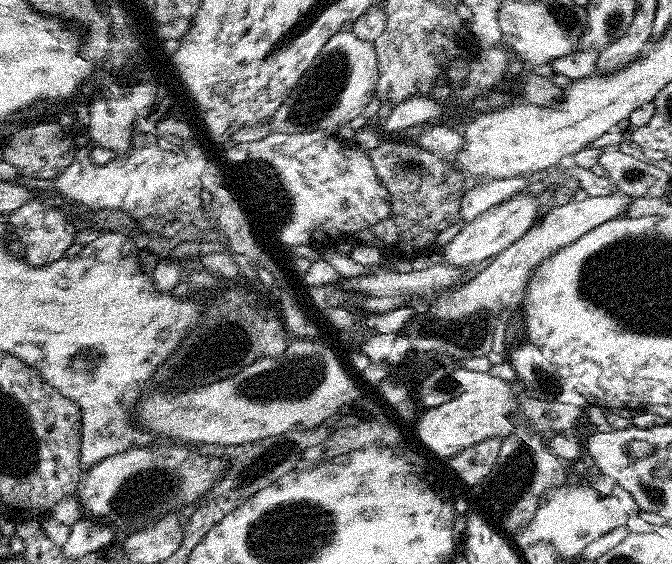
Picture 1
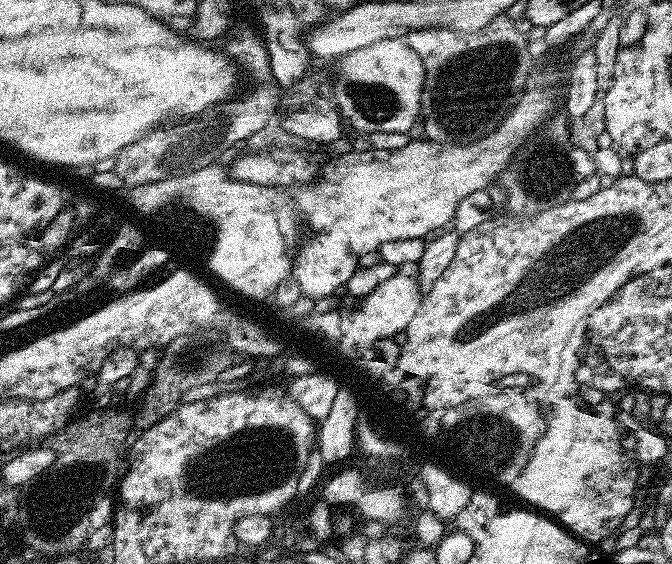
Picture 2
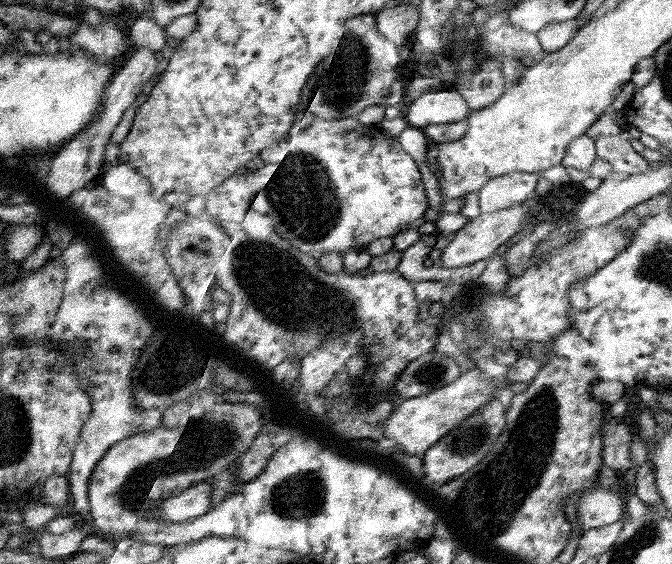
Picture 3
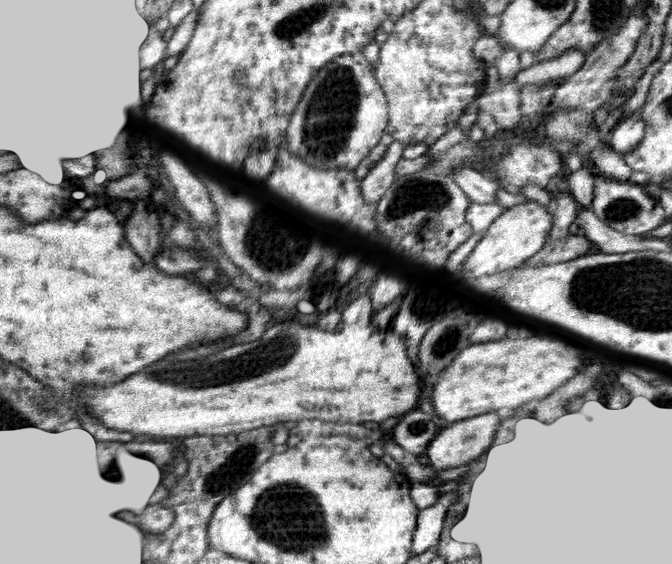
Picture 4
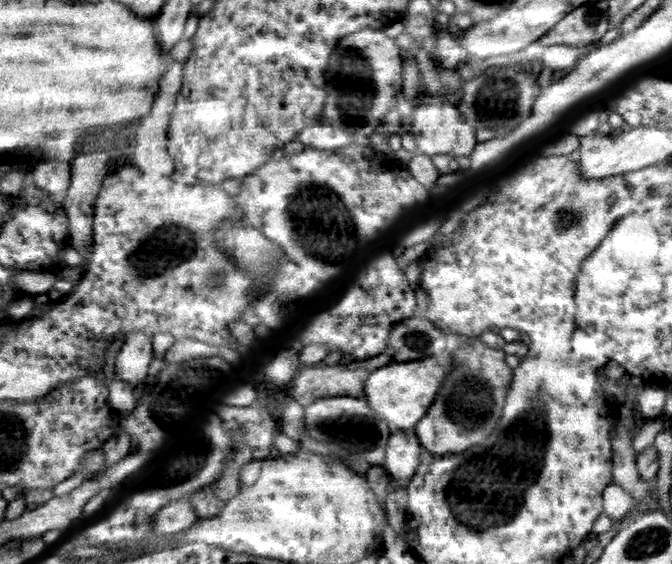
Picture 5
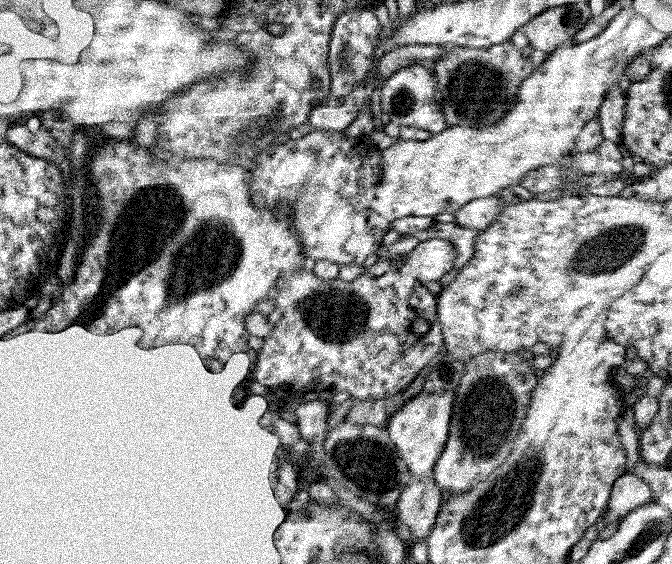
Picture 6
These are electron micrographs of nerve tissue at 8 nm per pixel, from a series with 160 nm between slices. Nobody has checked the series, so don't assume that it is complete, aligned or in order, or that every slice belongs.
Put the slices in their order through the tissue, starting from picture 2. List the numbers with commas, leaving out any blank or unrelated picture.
2, 6, 5, 3, 1, 4

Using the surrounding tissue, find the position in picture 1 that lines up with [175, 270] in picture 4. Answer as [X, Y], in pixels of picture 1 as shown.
[189, 267]

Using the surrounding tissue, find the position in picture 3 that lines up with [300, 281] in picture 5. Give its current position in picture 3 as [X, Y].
[283, 253]

